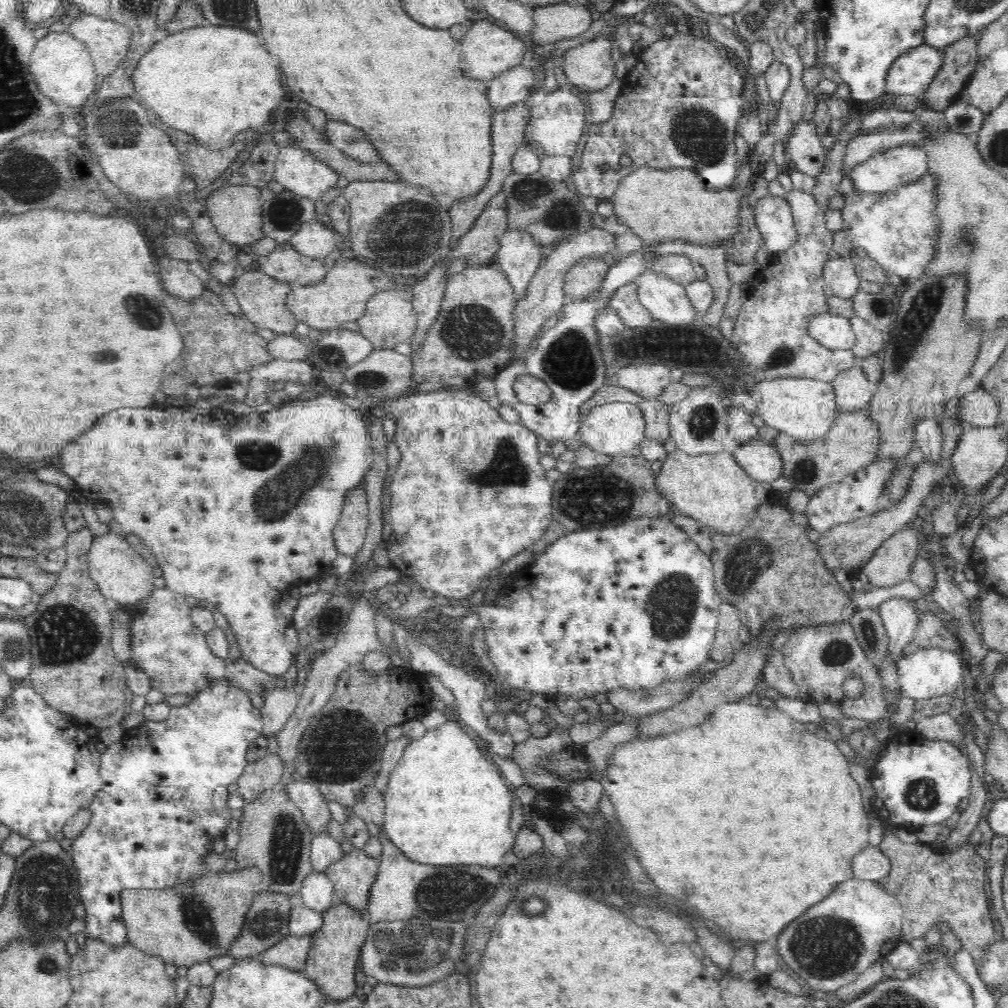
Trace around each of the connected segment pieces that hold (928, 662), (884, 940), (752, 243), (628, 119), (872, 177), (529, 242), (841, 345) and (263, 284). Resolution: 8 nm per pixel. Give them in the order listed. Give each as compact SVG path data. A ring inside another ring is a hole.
M938 647L916 649L897 660L901 692L908 698L925 699L948 695L958 686L962 677L962 661L959 651L949 651Z
M852 878L838 884L838 888L834 888L834 892L826 896L826 900L822 900L814 908L808 908L798 920L790 922L790 926L782 930L782 936L776 938L776 948L782 967L800 975L806 981L807 989L834 994L841 986L854 982L872 964L888 957L903 942L902 921L902 905L895 896L882 888L877 881Z
M743 205L740 216L740 228L727 246L727 261L736 264L754 263L756 253L765 243L764 237L754 222L754 211Z
M678 33L676 36L664 37L653 44L650 44L645 51L642 51L638 58L636 65L630 69L624 78L624 90L618 95L618 98L614 102L614 114L608 122L594 124L592 123L588 128L588 138L586 138L586 144L584 144L584 151L582 152L582 158L580 167L572 173L572 180L576 187L579 196L595 196L599 200L610 199L620 180L626 178L629 174L632 174L640 167L652 167L654 169L668 170L669 168L690 168L701 178L704 185L708 189L730 189L733 188L733 182L738 174L738 158L736 157L736 145L734 145L734 137L737 130L739 130L739 121L741 120L747 102L742 97L742 90L744 89L744 76L742 68L735 65L724 54L724 49L716 44L713 40L706 42L702 38L697 38L692 34ZM627 154L632 162L629 166L620 165L620 156ZM607 164L609 170L603 171L600 166Z
M902 144L875 154L856 165L849 176L853 180L854 190L866 193L885 193L898 185L913 183L927 173L928 157L924 147L914 144Z
M506 230L502 235L495 261L506 273L518 301L525 295L530 279L541 267L542 247L526 231Z
M829 312L814 316L806 326L806 331L810 337L829 349L851 349L856 342L851 322Z
M255 267L240 271L230 286L230 291L237 298L237 304L246 318L254 323L258 329L268 328L276 334L295 334L297 320L285 306L286 297L291 290L292 285L280 282Z

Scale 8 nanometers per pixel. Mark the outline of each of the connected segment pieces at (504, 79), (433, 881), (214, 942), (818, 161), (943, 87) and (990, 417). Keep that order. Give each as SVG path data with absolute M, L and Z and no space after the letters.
M520 64L487 82L486 97L495 111L527 101L532 86L541 83L541 71Z
M382 833L382 854L379 868L370 890L370 898L364 911L370 922L409 919L411 916L430 916L446 922L470 923L480 909L490 900L497 887L503 883L503 867L480 865L430 865L420 864L402 854L398 845Z
M254 866L233 872L209 871L164 890L122 891L122 919L128 941L145 954L160 957L166 965L176 967L190 967L209 962L215 956L229 956L233 943L241 936L244 918L258 893L260 881L260 871Z
M802 120L794 126L785 142L785 154L797 166L797 170L816 177L824 168L827 149L824 148L814 121Z
M978 36L965 37L942 48L942 66L923 94L923 100L928 105L928 109L943 112L955 100L962 97L963 89L969 82L970 77L974 74L979 63L977 54L978 41Z
M977 387L965 393L960 402L960 410L956 412L956 419L960 425L972 427L991 427L997 424L1000 412L996 399L989 393Z

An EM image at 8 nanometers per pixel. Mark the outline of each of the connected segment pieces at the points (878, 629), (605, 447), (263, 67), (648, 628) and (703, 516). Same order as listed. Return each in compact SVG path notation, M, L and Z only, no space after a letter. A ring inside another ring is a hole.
M859 609L847 621L852 625L866 657L879 670L889 647L889 638L880 613L876 609Z
M616 401L594 407L588 414L584 414L577 436L580 444L588 445L596 453L609 456L630 454L645 439L645 426L646 421L638 404Z
M197 25L198 28L182 29L182 32L170 33L164 40L155 42L137 64L133 72L133 84L142 106L150 106L160 114L166 126L178 128L184 132L192 130L200 144L218 151L229 147L234 136L242 130L248 130L270 120L272 110L282 102L284 88L280 82L278 58L272 56L258 38L242 28L232 26Z
M646 517L630 520L620 526L576 530L568 536L561 536L543 550L530 569L526 569L524 573L511 573L507 587L495 600L470 607L479 616L488 645L488 656L502 682L508 687L543 694L554 700L558 694L576 699L593 698L598 692L606 693L614 688L648 689L666 681L683 681L710 657L709 652L719 623L720 602L720 596L716 596L716 590L712 590L712 562L708 555L688 539L687 532L675 526L668 518Z
M682 450L668 454L663 461L660 474L655 477L657 492L670 501L672 507L681 513L710 526L716 534L734 535L746 530L754 510L762 503L766 503L769 493L773 490L771 482L753 480L738 464L730 452L718 452L710 455L690 456Z

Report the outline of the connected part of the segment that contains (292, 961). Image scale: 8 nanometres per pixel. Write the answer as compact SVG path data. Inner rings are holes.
M288 936L255 959L264 965L276 965L292 971L303 971L311 948L311 938Z

